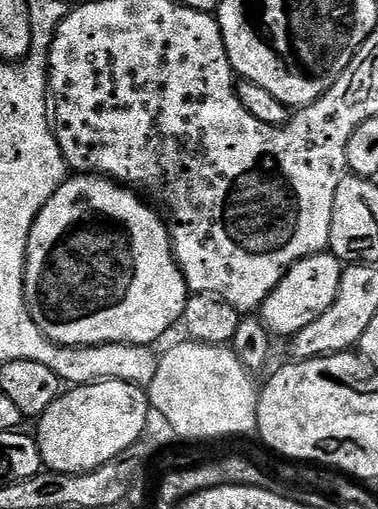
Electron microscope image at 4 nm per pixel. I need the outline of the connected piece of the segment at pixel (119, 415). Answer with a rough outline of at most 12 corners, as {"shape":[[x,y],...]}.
{"shape":[[141,386],[61,392],[35,422],[45,470],[89,473],[137,444]]}

